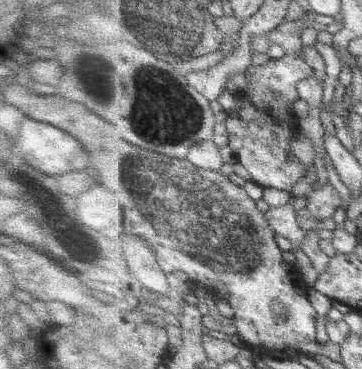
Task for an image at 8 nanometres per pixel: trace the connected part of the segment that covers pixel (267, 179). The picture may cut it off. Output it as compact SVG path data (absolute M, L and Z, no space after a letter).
M286 55L282 58L273 58L269 63L262 66L251 66L248 71L251 77L251 83L247 90L241 91L241 109L229 112L225 122L230 132L230 147L236 154L238 161L243 165L252 176L252 179L261 185L264 189L275 188L282 191L293 191L295 183L301 177L308 177L311 170L307 170L307 166L299 160L299 157L291 148L291 139L296 137L299 132L296 114L291 108L291 103L299 101L301 95L299 93L299 82L315 76L315 69L305 61L304 55Z

